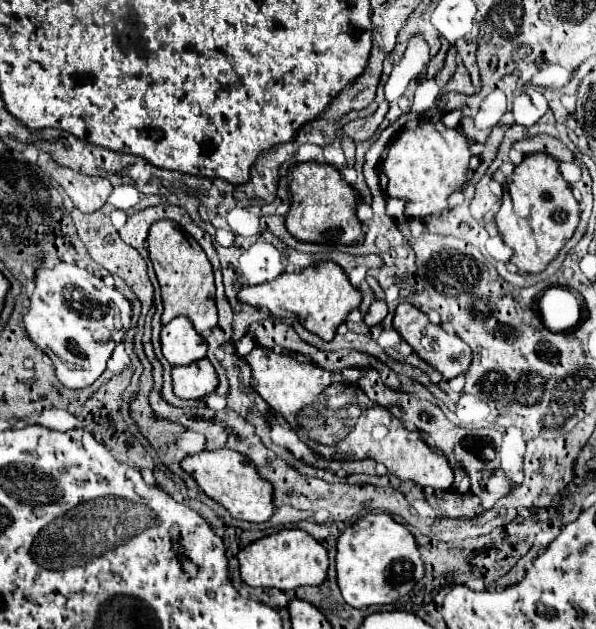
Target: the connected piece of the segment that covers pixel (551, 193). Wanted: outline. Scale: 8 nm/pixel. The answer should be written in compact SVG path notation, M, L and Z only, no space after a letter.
M542 152L526 156L524 162L514 168L514 174L506 182L504 196L502 196L502 206L496 214L496 226L498 226L498 232L500 232L502 240L504 240L506 246L510 246L514 250L514 256L512 256L510 262L516 264L520 272L528 272L528 274L542 272L558 256L562 246L572 238L572 234L578 228L578 220L580 220L578 202L572 196L570 184L560 174L558 162L552 156L542 154Z

